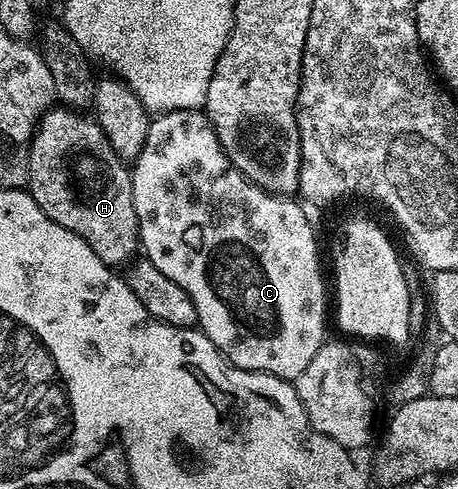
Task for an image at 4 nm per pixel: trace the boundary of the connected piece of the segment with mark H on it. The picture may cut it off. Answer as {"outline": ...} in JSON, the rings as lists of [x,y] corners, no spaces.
{"outline":[[[51,107],[42,116],[28,142],[28,192],[48,219],[84,238],[106,265],[125,266],[126,256],[139,252],[138,216],[132,195],[131,170],[119,159],[116,151],[112,151],[108,135],[104,135],[93,116],[69,107]]]}

